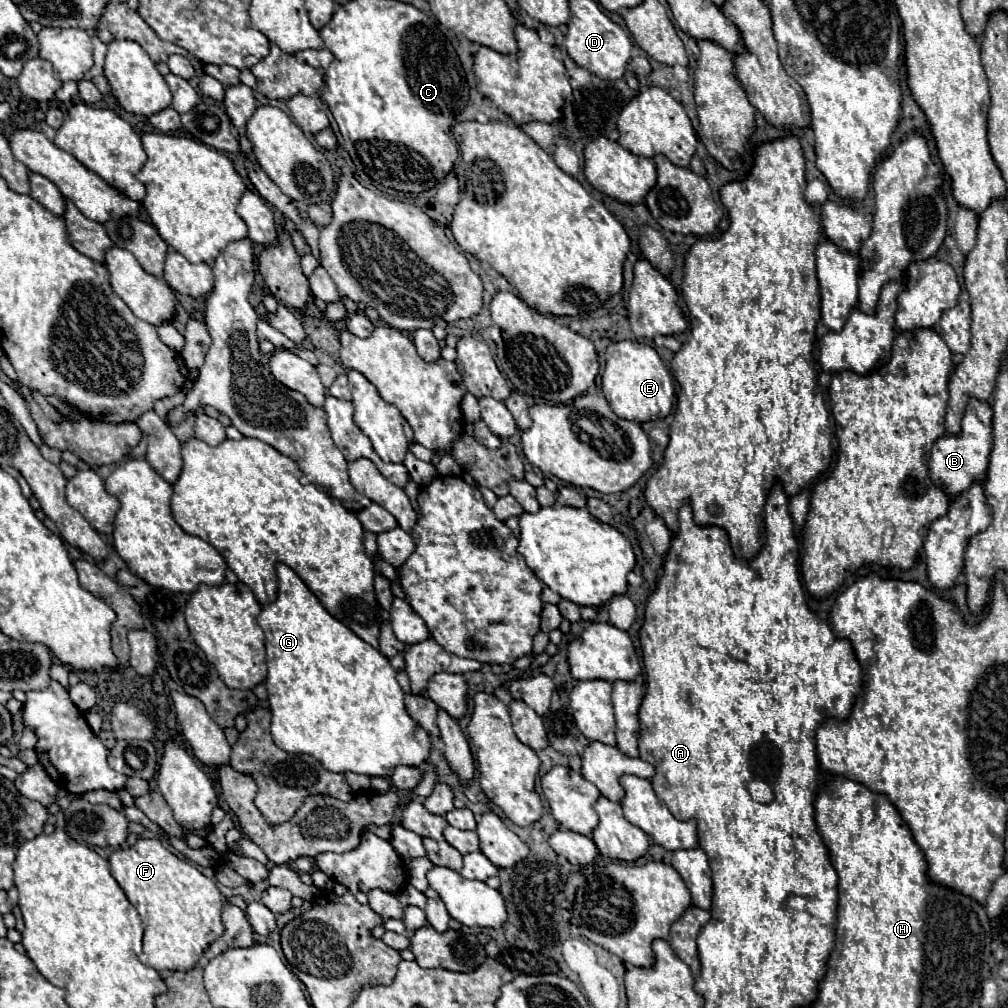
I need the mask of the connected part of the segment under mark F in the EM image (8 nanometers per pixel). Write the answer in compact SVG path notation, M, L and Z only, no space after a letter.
M140 838L134 846L116 850L110 856L110 872L140 916L142 930L136 934L143 934L142 964L158 972L186 972L196 966L196 960L210 942L224 934L220 918L224 898L216 884L200 874L194 864L174 856L158 838Z

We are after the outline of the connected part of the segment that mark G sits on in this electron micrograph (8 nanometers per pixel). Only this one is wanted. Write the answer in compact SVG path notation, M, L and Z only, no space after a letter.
M278 564L276 566L276 576L278 576L278 598L272 604L264 606L260 616L258 616L258 624L264 630L266 648L268 648L268 676L266 676L268 684L266 684L266 690L268 690L270 710L272 710L272 738L274 738L276 746L284 748L286 752L292 752L292 754L310 754L326 770L340 772L340 774L344 774L344 772L358 772L358 774L366 774L366 776L390 778L392 770L396 766L400 766L400 764L422 766L428 760L428 754L430 754L430 736L428 736L428 732L424 732L424 728L420 728L420 724L416 724L416 720L412 720L408 716L406 706L404 706L404 692L402 692L400 684L396 682L396 670L390 666L390 660L384 654L380 654L376 648L372 648L368 642L358 638L340 620L330 616L326 612L326 608L320 604L320 600L310 592L310 588L298 578L298 574L290 566Z

